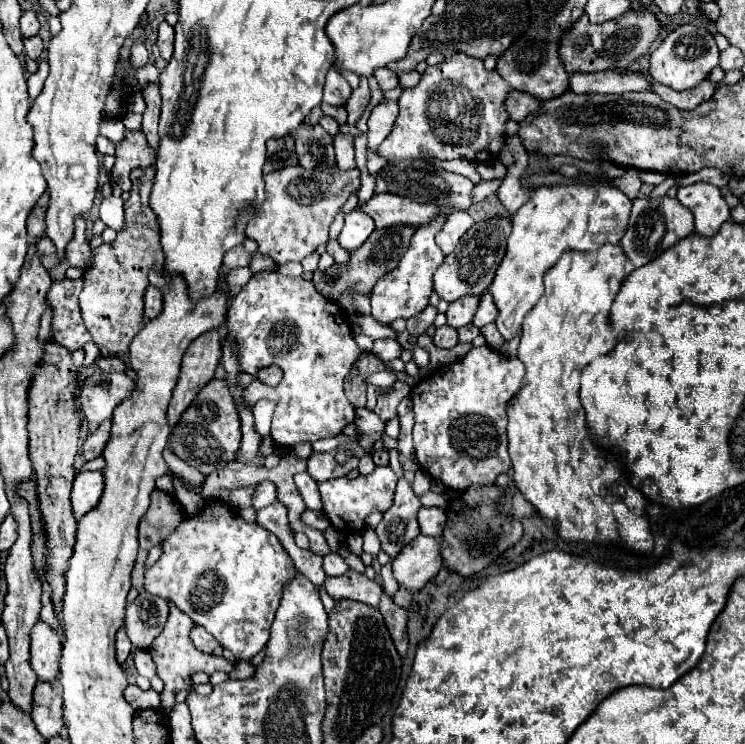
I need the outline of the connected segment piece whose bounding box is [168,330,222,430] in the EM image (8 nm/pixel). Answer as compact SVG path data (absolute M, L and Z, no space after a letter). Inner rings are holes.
M218 330L204 332L198 336L186 350L182 358L182 370L178 384L172 392L172 400L168 406L168 424L174 430L180 422L180 416L198 396L198 392L214 378L214 370L222 358L222 344Z

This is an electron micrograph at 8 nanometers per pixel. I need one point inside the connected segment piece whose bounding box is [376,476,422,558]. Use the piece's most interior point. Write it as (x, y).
(399, 526)

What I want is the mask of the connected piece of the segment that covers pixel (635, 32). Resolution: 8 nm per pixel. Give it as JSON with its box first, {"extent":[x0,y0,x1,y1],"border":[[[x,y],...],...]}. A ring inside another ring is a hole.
{"extent":[560,12,658,72],"border":[[[626,12],[618,20],[606,24],[590,24],[582,16],[576,26],[572,26],[560,40],[560,58],[564,60],[566,72],[600,72],[600,70],[620,70],[628,68],[638,56],[642,56],[658,36],[658,22],[652,12]]]}

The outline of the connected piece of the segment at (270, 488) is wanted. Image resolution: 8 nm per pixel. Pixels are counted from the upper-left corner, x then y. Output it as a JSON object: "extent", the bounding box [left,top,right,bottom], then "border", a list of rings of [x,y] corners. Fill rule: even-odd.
{"extent":[252,482,276,510],"border":[[[262,482],[262,484],[256,486],[254,498],[252,498],[254,510],[260,510],[260,508],[272,504],[274,500],[276,500],[276,486],[272,482]]]}

